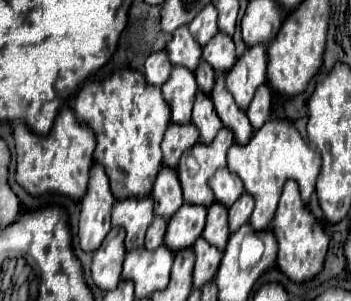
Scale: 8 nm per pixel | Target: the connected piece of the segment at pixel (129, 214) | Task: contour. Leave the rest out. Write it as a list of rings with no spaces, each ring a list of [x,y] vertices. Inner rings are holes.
[[[146,197],[118,199],[112,207],[112,225],[126,229],[126,251],[140,249],[154,219],[154,203]]]

